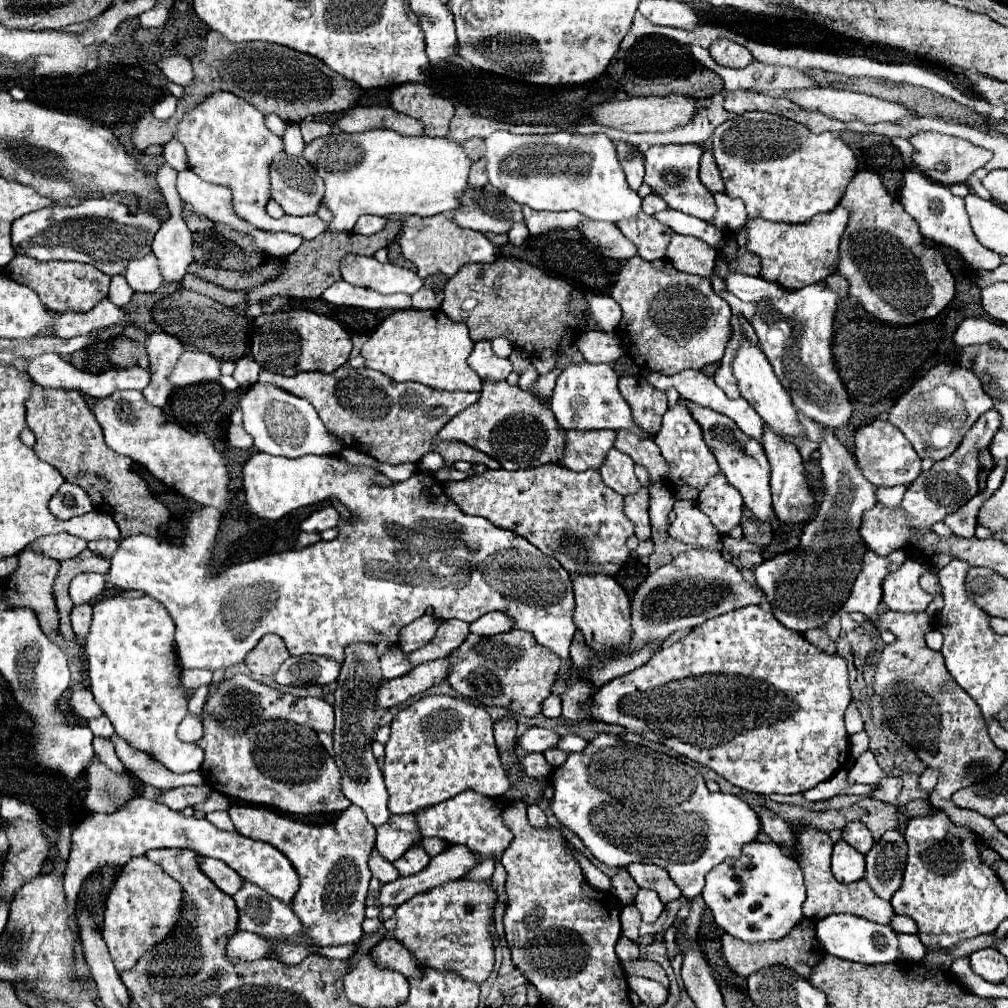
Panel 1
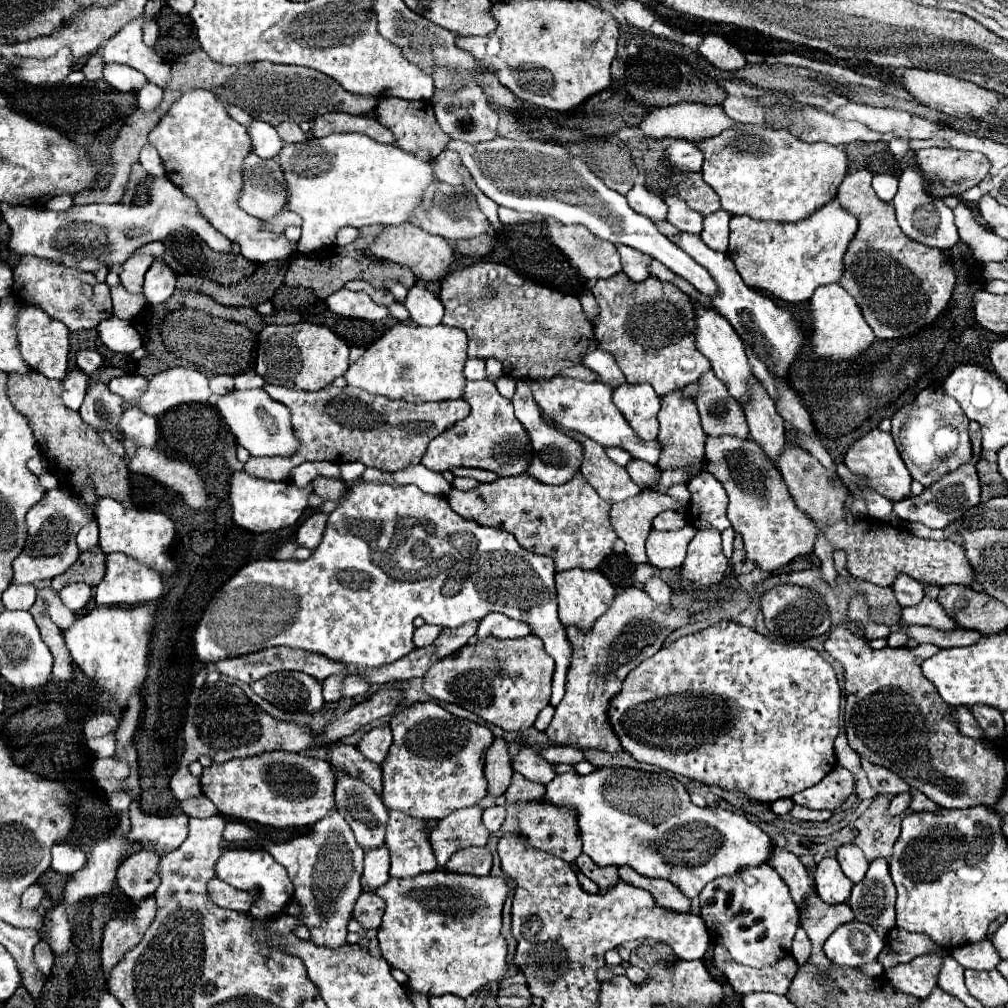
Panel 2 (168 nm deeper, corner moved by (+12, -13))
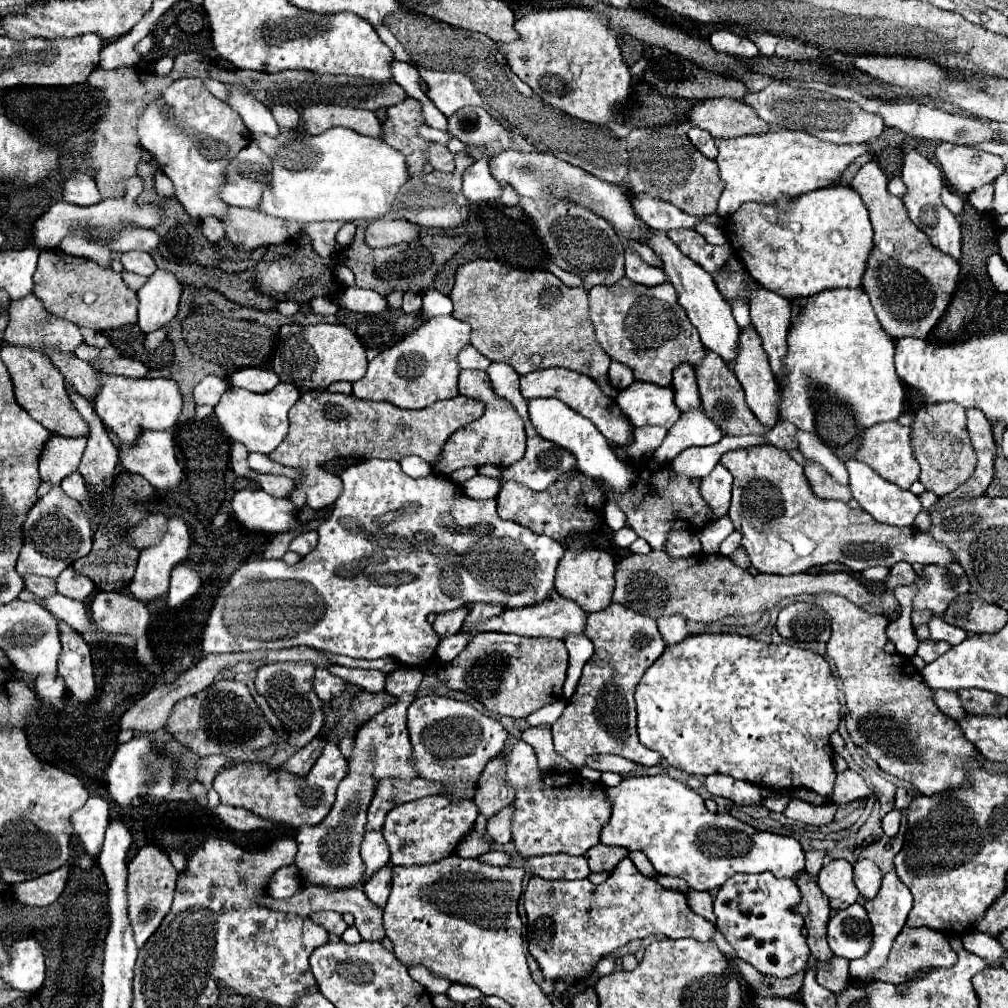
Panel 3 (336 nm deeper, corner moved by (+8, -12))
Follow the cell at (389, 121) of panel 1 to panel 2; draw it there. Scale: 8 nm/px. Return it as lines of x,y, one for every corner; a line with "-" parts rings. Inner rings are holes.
326,113
322,117
314,119
314,137
326,137
330,133
364,133
372,137
378,143
394,143
394,135
390,129
382,127
376,119
362,117
362,115
350,115
350,113

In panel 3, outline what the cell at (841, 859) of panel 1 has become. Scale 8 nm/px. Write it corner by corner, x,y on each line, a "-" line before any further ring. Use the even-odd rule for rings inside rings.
832,860
830,864
822,866
818,874
818,886
830,900
832,910
848,908
860,896
852,880
852,864
846,860

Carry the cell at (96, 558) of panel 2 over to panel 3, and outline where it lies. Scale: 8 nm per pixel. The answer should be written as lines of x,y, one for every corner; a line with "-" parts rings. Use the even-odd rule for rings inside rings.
98,524
94,530
94,544
88,556
72,564
74,570
86,574
100,590
118,590
122,582
130,580
136,570
138,550
130,548
116,536
114,524

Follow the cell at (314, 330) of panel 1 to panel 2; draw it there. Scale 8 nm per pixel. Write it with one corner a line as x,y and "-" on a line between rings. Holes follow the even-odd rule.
314,323
266,325
260,331
256,373
268,383
276,383
298,391
320,391
336,377
344,375
350,361
350,347
328,327

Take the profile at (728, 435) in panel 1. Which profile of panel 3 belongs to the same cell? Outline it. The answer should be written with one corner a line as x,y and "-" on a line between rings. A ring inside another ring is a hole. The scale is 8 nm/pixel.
770,444
724,452
720,464
734,476
728,516
742,534
742,546
758,572
798,574
828,562
840,562
854,572
870,566
892,568
902,560
924,566
956,562
954,554
930,534
914,532
914,528
890,528
878,524
862,508
850,508
838,500
820,500
814,496
802,466
-
808,542
812,542
810,552

